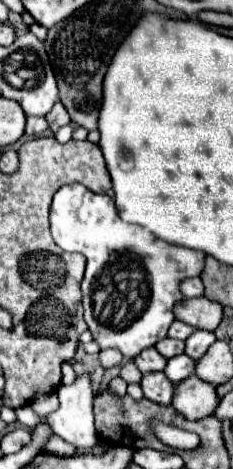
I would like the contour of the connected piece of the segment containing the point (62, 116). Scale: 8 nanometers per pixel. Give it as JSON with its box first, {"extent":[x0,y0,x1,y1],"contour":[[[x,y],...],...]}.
{"extent":[46,101,70,133],"contour":[[[58,101],[58,103],[52,107],[52,111],[46,115],[46,121],[48,121],[50,129],[56,133],[62,125],[68,125],[68,123],[70,123],[70,115],[66,113],[64,105]]]}

